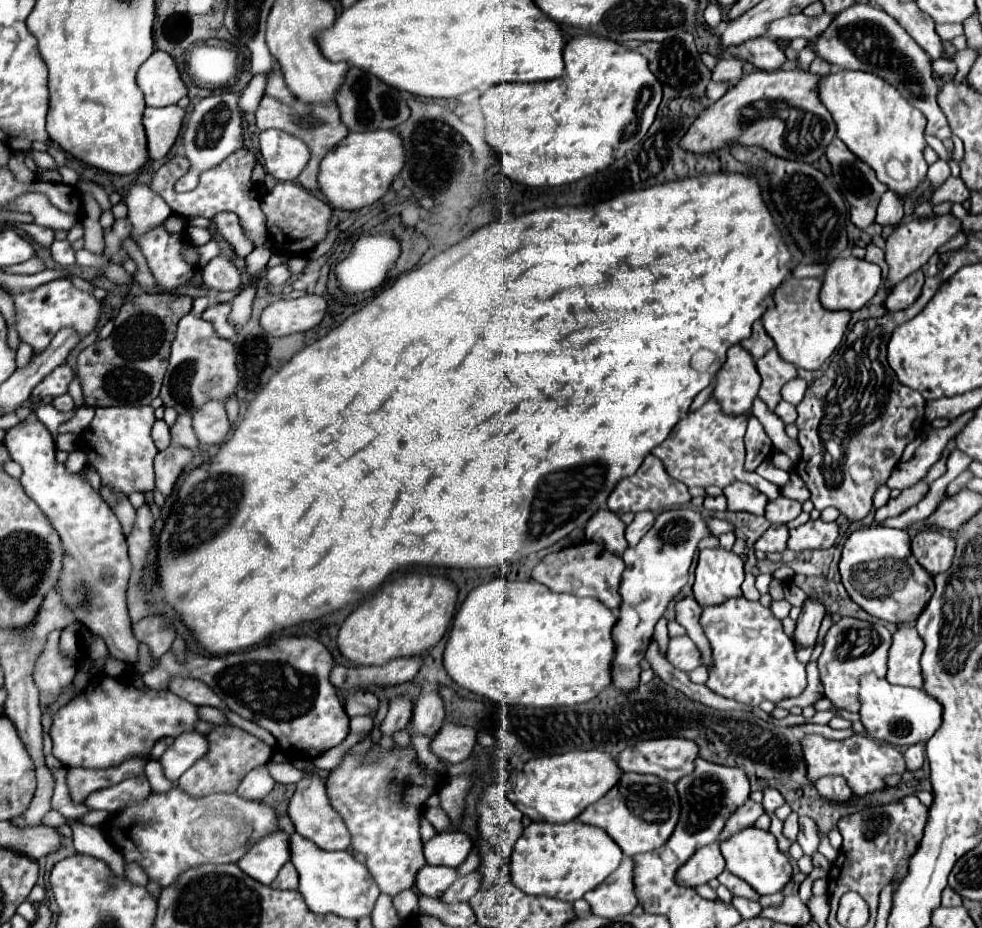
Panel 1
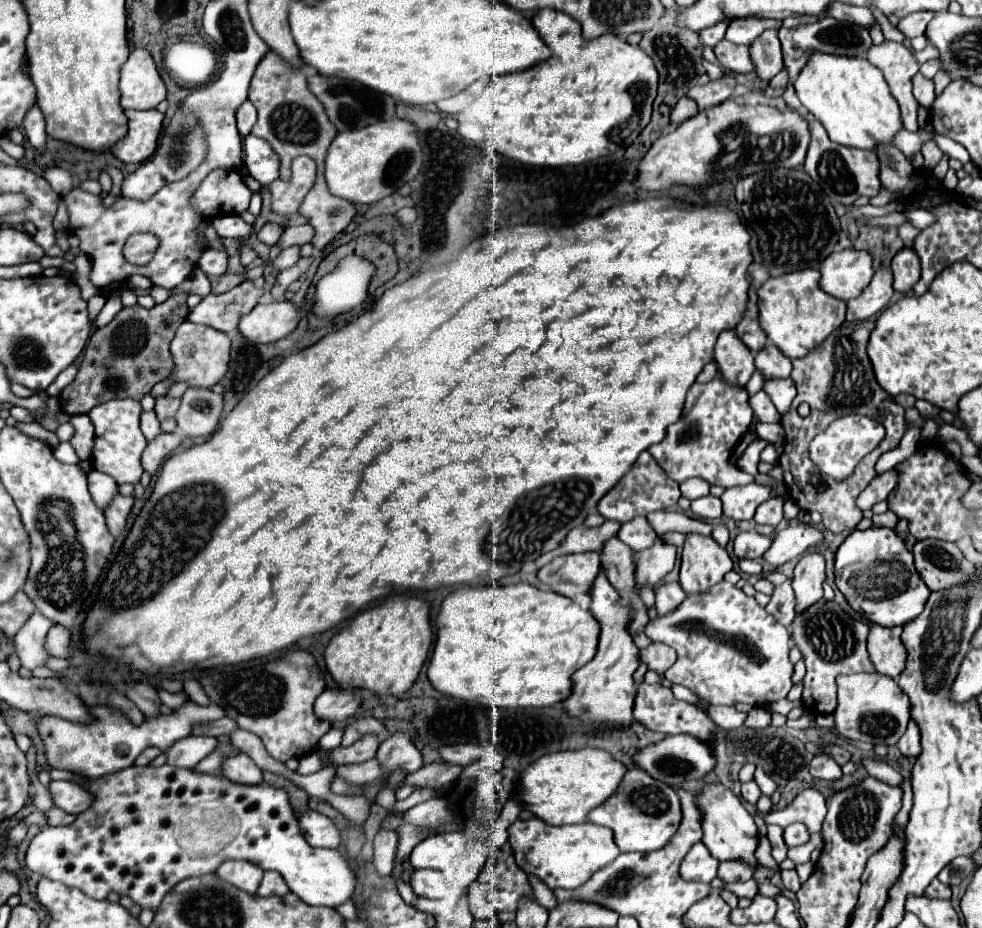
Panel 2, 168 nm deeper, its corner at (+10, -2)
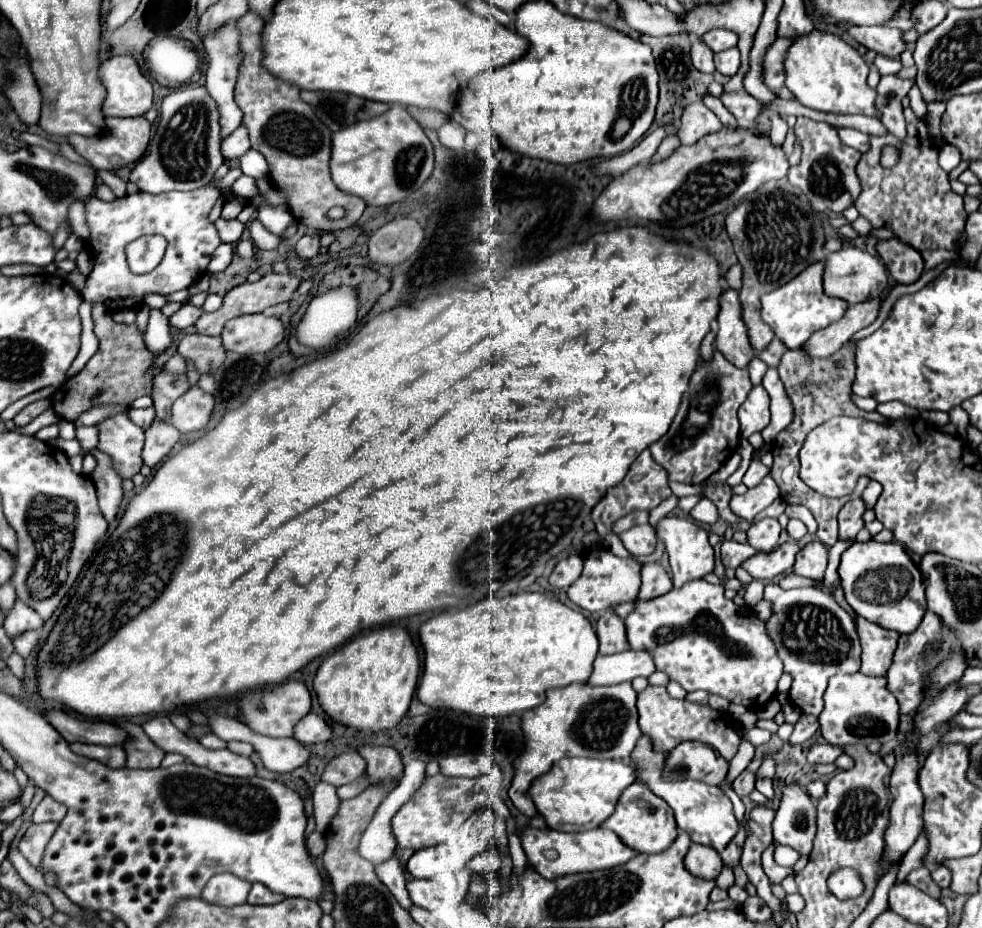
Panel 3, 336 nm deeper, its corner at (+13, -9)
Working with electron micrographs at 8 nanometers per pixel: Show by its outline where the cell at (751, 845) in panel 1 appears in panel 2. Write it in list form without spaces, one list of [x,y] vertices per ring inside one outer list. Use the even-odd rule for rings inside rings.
[[[705,783],[695,797],[695,805],[699,805],[699,811],[703,811],[703,843],[705,847],[711,851],[713,857],[717,857],[719,861],[729,861],[729,859],[743,859],[747,863],[751,863],[753,867],[757,867],[757,859],[755,859],[755,849],[757,849],[757,827],[753,823],[753,817],[749,815],[749,811],[743,807],[741,799],[727,791],[727,787],[723,785],[711,785]]]

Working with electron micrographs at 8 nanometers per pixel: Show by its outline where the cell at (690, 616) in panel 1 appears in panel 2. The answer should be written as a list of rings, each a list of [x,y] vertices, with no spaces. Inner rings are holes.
[[[669,581],[655,587],[655,607],[659,615],[673,611],[683,599],[685,599],[685,593],[677,581]]]

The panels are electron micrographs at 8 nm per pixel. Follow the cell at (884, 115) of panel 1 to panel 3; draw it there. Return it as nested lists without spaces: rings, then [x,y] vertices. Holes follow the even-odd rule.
[[[816,28],[808,36],[794,40],[786,58],[786,88],[794,98],[818,112],[830,114],[864,114],[880,120],[880,110],[876,108],[876,90],[866,84],[868,66],[862,56],[848,46],[842,38],[828,30]]]

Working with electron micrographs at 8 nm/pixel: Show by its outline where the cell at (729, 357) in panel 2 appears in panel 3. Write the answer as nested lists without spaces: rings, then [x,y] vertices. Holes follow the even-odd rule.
[[[726,290],[720,300],[720,314],[718,314],[720,330],[716,334],[716,350],[736,368],[746,368],[748,360],[754,358],[752,346],[748,344],[746,328],[740,316],[740,302],[736,290]]]

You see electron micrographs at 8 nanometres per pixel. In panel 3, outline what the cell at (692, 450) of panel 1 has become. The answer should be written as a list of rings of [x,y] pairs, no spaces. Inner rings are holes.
[[[714,352],[710,364],[698,364],[670,430],[650,446],[652,458],[666,468],[670,482],[702,484],[738,448],[740,420],[736,412],[746,400],[750,388],[748,370],[734,368],[724,356],[720,356],[720,352]]]

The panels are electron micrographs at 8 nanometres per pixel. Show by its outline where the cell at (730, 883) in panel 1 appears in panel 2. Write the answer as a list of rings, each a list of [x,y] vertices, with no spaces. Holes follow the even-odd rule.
[[[721,861],[719,865],[719,879],[723,879],[725,883],[733,883],[733,881],[749,881],[753,875],[751,865],[743,865],[743,861]]]

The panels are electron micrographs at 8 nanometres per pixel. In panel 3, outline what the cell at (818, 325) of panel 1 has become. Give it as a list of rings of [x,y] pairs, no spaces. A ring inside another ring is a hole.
[[[812,264],[800,276],[780,286],[774,292],[768,292],[762,296],[762,320],[772,328],[774,336],[788,348],[796,350],[802,348],[808,342],[808,336],[814,332],[826,328],[828,324],[840,320],[848,308],[848,304],[840,298],[830,298],[822,290],[822,272],[824,264]]]

